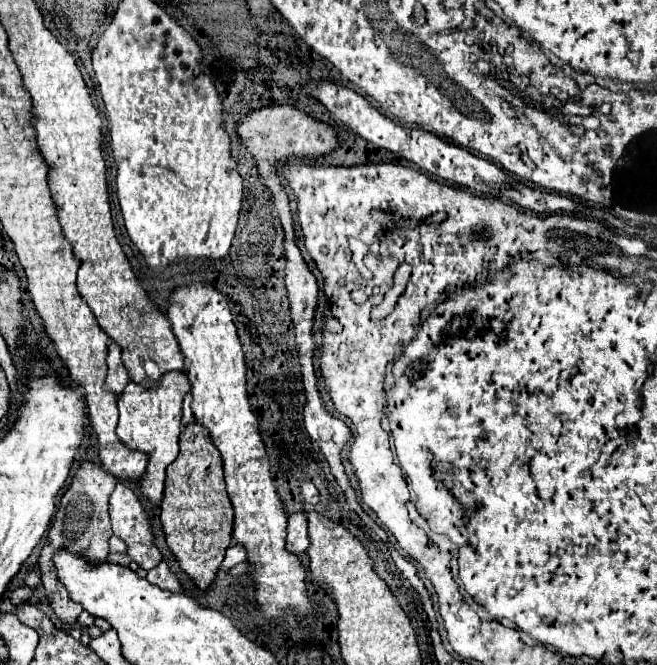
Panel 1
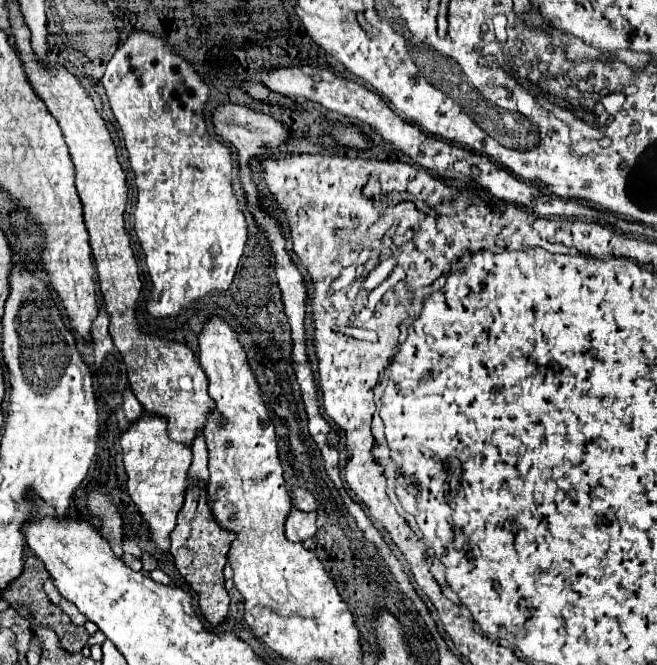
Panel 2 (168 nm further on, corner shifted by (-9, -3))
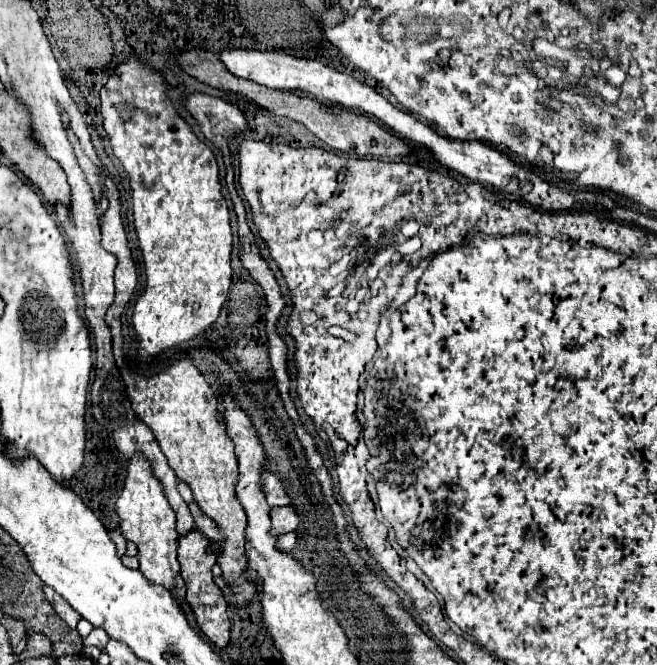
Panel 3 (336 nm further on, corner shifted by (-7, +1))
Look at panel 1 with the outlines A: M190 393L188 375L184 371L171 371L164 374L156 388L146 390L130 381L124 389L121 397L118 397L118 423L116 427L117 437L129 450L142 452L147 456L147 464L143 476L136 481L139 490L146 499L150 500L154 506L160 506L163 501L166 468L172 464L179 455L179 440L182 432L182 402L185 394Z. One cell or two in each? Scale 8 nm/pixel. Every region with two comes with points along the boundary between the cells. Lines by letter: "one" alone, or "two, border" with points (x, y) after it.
A: one

